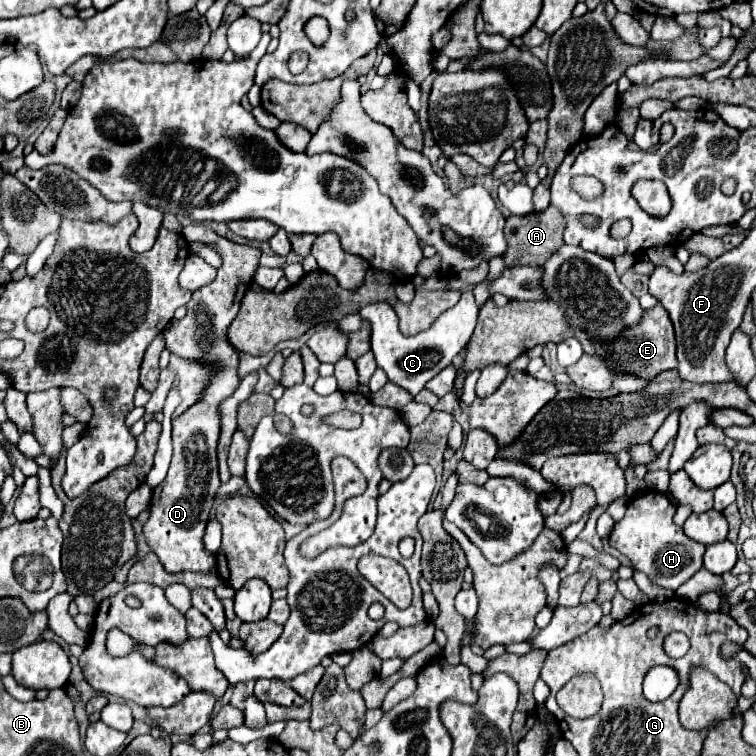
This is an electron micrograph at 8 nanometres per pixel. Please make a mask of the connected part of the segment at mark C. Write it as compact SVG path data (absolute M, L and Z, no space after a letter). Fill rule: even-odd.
M461 292L461 300L447 312L443 312L437 322L427 328L427 332L419 332L415 336L403 336L399 332L397 326L397 314L393 312L393 308L385 302L381 304L369 304L365 306L359 314L363 320L369 322L371 328L371 350L375 354L375 362L379 368L383 368L383 372L387 374L387 378L409 390L413 396L417 396L419 390L425 388L425 384L437 376L443 368L447 368L451 364L451 360L463 350L463 346L469 342L473 330L475 330L475 322L477 322L477 304L473 298L473 292Z

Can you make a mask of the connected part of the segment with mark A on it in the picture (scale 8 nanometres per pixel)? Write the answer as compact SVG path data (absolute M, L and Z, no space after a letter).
M549 206L545 212L533 212L527 216L509 216L503 232L509 244L505 254L507 267L527 264L543 266L545 260L555 252L555 248L563 244L563 216L553 206Z

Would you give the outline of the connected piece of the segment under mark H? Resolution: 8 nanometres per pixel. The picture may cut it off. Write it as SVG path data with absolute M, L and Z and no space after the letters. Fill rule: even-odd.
M649 490L647 494L629 502L625 516L613 526L609 544L621 554L625 554L633 562L635 570L645 572L651 582L675 592L703 566L705 546L697 544L695 540L689 540L683 534L683 528L673 524L673 514L675 504L667 498L667 494Z

